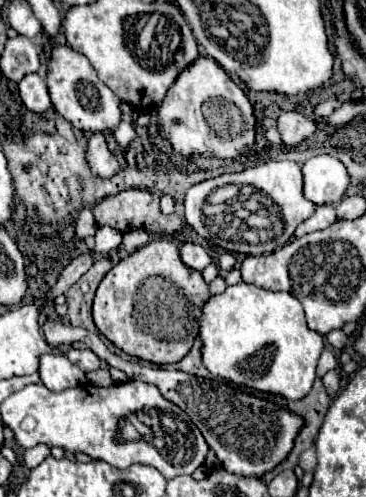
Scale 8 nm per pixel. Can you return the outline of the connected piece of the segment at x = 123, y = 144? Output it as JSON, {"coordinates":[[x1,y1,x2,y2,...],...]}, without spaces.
{"coordinates":[[121,122,121,124,119,124,119,128,113,132,113,136,115,136,117,146,125,150,125,148,131,144,131,140,135,138,135,130,133,130,133,126,131,126,131,124]]}

